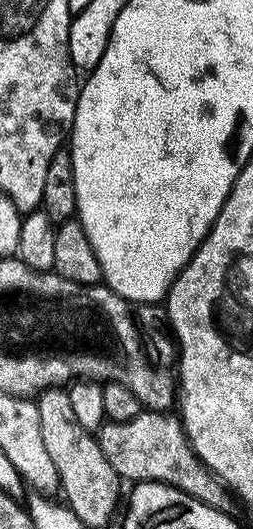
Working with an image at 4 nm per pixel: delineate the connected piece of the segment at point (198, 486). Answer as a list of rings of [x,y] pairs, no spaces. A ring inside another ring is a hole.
[[[143,412],[131,422],[107,421],[97,431],[98,444],[108,464],[126,484],[139,482],[162,482],[190,494],[193,498],[205,499],[210,490],[212,475],[194,455],[190,443],[186,441],[186,430],[177,417],[166,412]]]

